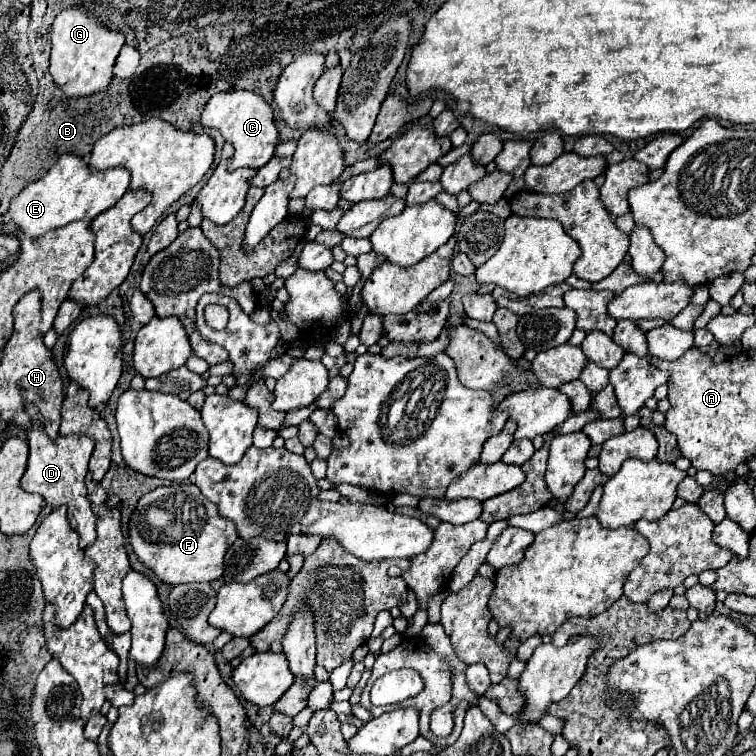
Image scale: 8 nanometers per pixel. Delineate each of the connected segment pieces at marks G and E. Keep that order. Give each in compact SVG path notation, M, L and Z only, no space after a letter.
M65 7L53 21L51 37L51 75L67 97L87 97L107 89L113 79L111 71L115 59L125 45L125 35L121 31L109 29L99 17L81 7Z
M63 153L57 159L57 163L47 171L45 177L29 183L11 201L11 219L17 227L25 231L27 237L35 239L71 221L95 219L99 213L107 211L123 197L123 193L129 189L129 183L131 183L129 169L105 169L93 173L83 157Z

